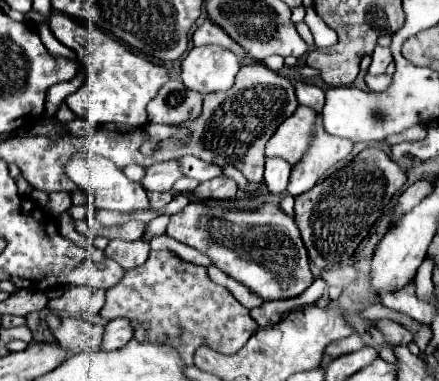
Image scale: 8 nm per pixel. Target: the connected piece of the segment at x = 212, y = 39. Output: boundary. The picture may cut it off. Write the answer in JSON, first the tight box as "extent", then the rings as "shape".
{"extent":[194,19,244,57],"shape":[[[208,19],[202,23],[202,27],[196,29],[194,45],[196,47],[200,47],[200,45],[222,45],[226,49],[234,49],[234,53],[240,57],[244,55],[244,49],[240,49],[240,45],[236,45],[236,41],[230,41],[230,37],[222,29],[216,29],[216,25],[212,25]]]}

